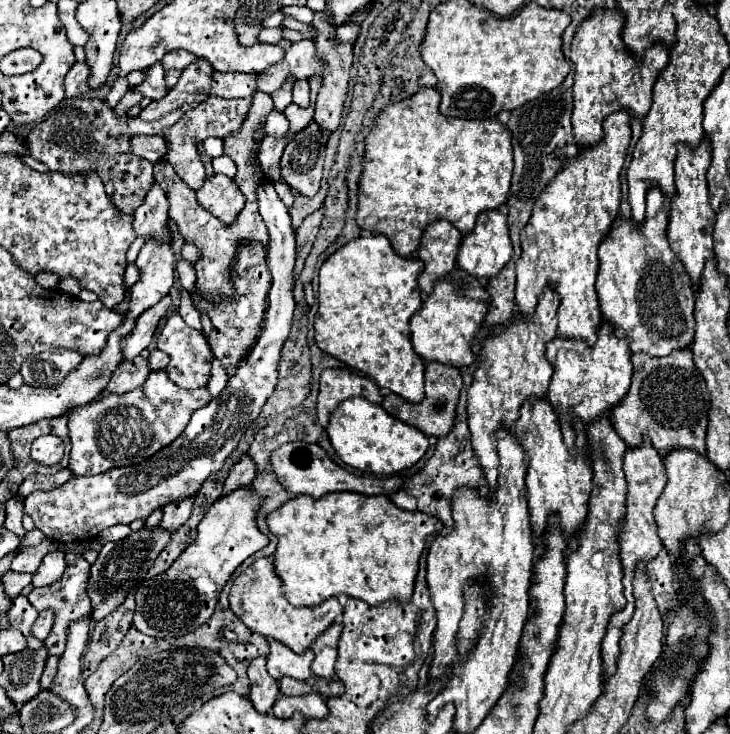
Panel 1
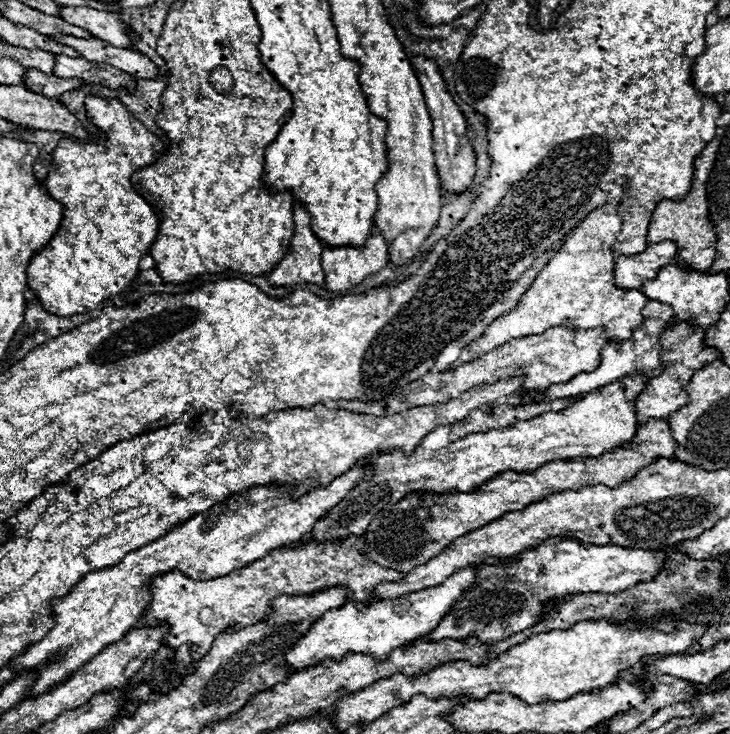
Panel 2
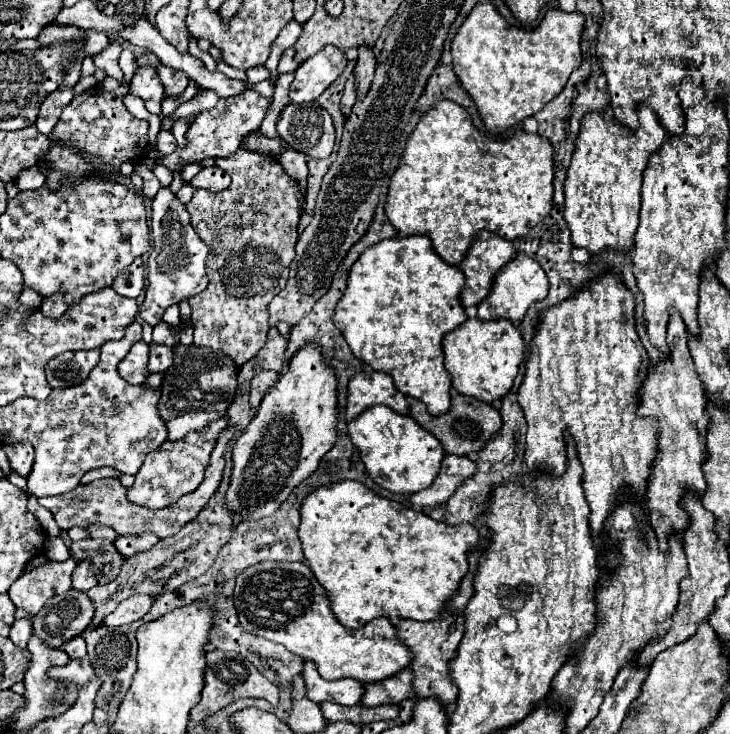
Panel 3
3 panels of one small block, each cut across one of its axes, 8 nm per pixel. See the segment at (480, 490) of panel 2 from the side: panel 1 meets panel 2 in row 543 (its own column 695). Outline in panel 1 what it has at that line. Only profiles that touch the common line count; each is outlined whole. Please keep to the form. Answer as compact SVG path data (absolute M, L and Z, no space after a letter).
M686 348L684 352L672 352L672 356L666 358L632 354L632 364L634 376L628 398L624 398L624 404L618 404L616 412L612 412L610 416L616 434L626 442L628 448L638 448L644 442L644 436L648 436L662 458L678 448L688 448L698 452L700 456L706 456L704 428L708 426L710 392L692 362L692 350Z

